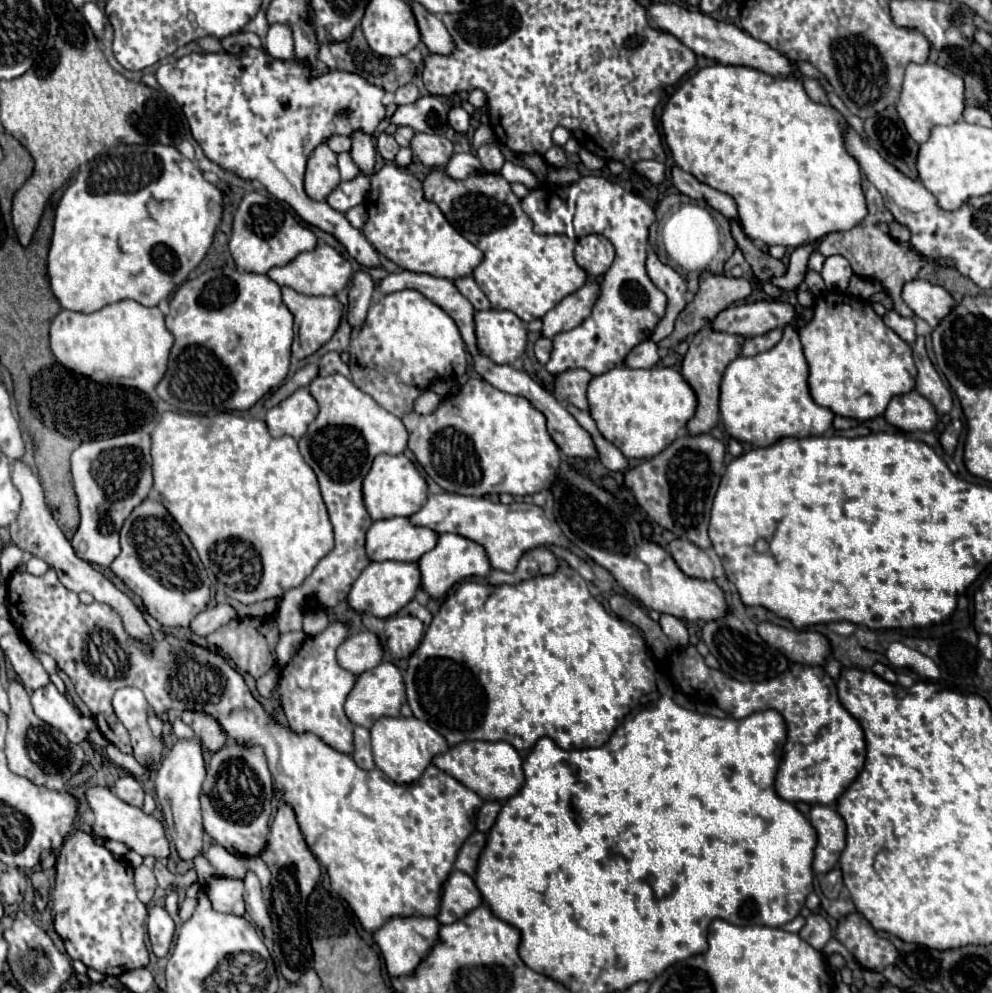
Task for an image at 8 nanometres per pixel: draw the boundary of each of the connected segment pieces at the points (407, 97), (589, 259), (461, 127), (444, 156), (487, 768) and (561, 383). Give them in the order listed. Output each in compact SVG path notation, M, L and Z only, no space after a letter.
M412 81L412 83L406 83L402 87L398 87L396 91L396 105L406 105L406 103L414 103L416 99L420 97L420 91L418 91L418 85Z
M586 235L576 245L576 263L592 277L602 277L614 261L614 247L602 235Z
M454 107L448 111L448 121L450 121L450 127L456 131L456 133L466 133L468 127L470 127L470 115L462 109L462 107Z
M416 133L410 143L412 153L428 167L444 167L452 157L452 143L444 135Z
M462 741L450 747L446 753L440 753L432 759L432 765L456 777L462 785L478 793L484 801L506 801L508 797L516 795L520 785L524 783L522 773L522 759L518 751L504 743L490 743L490 741Z
M566 369L554 377L554 397L564 405L588 409L586 387L592 375L586 369Z

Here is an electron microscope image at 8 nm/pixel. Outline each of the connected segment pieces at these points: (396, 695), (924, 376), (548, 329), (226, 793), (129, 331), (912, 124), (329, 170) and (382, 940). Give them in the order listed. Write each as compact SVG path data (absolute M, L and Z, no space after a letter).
M380 663L356 679L356 685L344 703L344 711L354 725L370 729L372 723L382 715L398 717L400 705L404 701L406 701L406 693L404 693L404 681L402 681L400 669L394 663Z
M918 337L912 345L912 353L914 353L914 361L916 361L916 391L924 397L928 397L928 401L932 401L934 409L938 411L938 415L946 415L952 409L952 395L948 391L948 387L944 385L944 381L940 379L940 375L936 373L932 361L926 355L926 347L924 347L924 339Z
M586 283L576 293L564 297L554 309L550 309L542 317L542 323L544 323L542 335L554 337L556 333L562 333L580 325L592 313L596 293L598 293L598 283Z
M228 743L210 757L206 767L206 779L200 795L204 831L232 855L256 855L266 845L272 799L272 775L264 761L262 749Z
M130 299L106 305L90 315L64 309L50 325L52 353L64 367L96 383L116 383L144 393L152 391L160 377L164 377L172 343L174 337L166 329L160 309L144 307Z
M910 63L906 67L900 99L898 99L898 115L902 117L908 135L916 143L924 143L928 139L932 125L952 125L962 119L964 111L964 83L948 69L938 67L936 63Z
M322 143L308 157L304 189L310 199L322 201L338 183L340 183L340 173L336 165L336 153L328 149L326 143Z
M390 917L378 931L374 931L374 941L382 951L382 957L386 961L386 969L392 977L412 973L416 965L420 963L420 957L432 949L438 937L440 923L434 917Z

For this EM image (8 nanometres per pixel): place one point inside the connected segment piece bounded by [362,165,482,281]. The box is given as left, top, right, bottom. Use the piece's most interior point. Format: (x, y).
(405, 227)

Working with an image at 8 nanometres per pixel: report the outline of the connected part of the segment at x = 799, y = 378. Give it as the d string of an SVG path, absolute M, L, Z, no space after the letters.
M786 327L782 341L778 345L774 345L770 351L758 353L754 357L744 357L744 355L736 357L726 367L722 385L720 385L720 417L722 417L726 433L742 443L750 441L754 447L772 445L772 441L776 441L776 437L824 435L832 427L834 413L812 401L806 379L808 379L808 365L806 365L802 345L800 345L800 339L798 339L798 333L794 327Z

